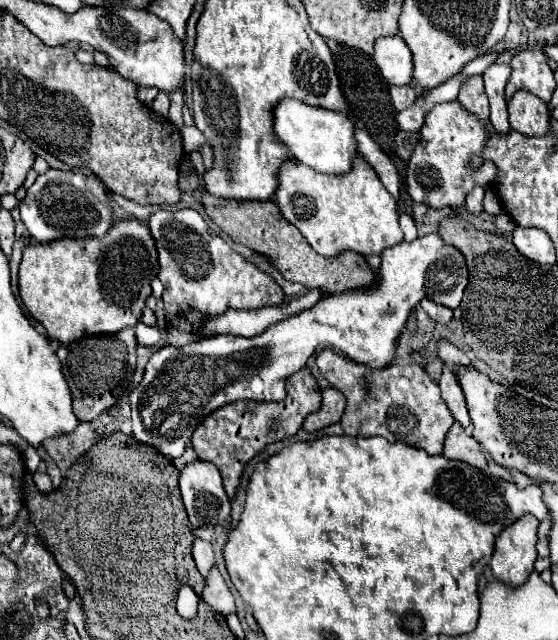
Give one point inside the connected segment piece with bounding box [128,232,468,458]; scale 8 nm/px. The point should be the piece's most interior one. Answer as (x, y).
(179, 383)

